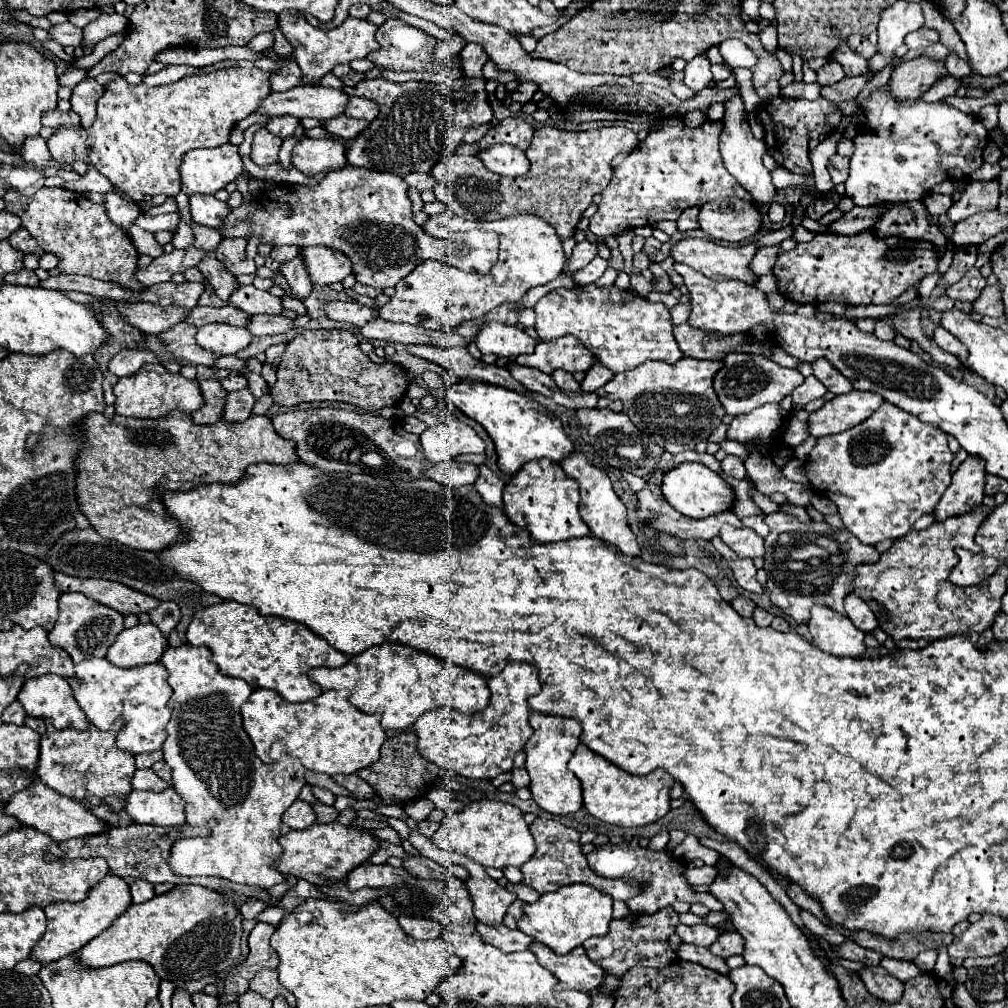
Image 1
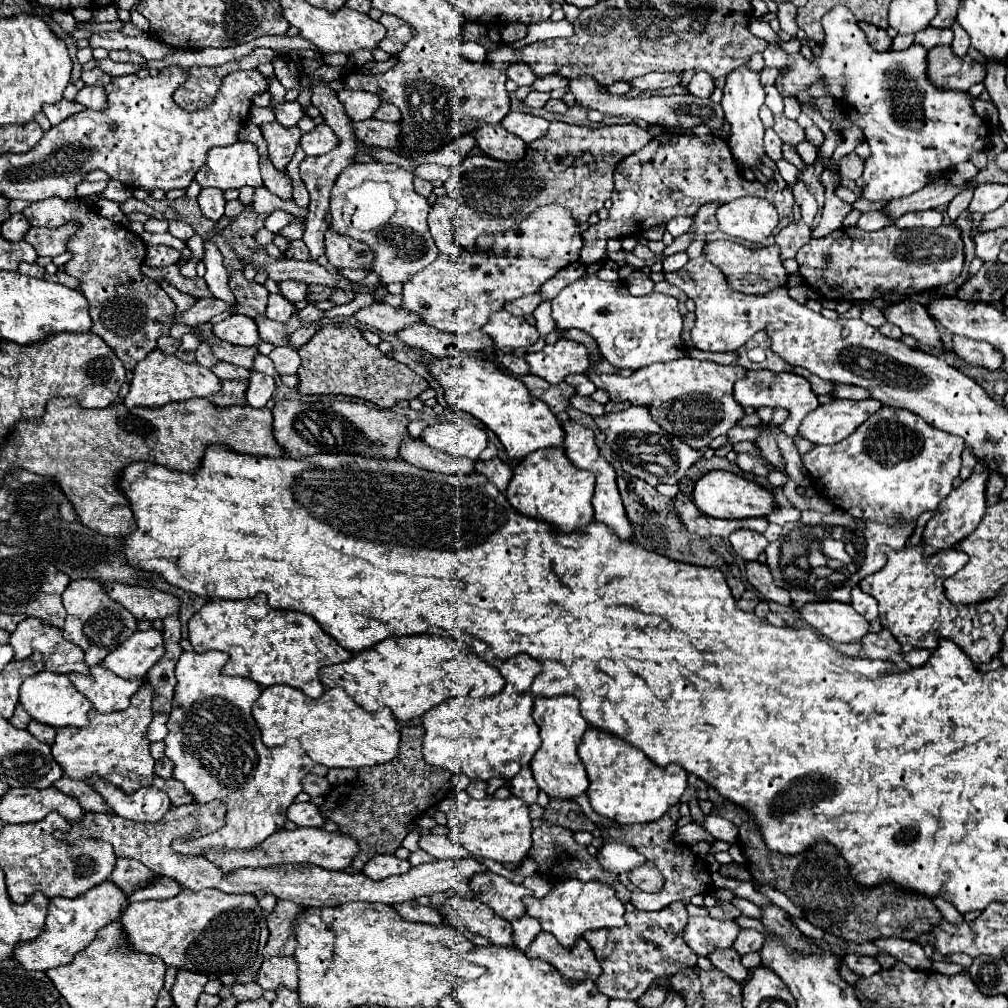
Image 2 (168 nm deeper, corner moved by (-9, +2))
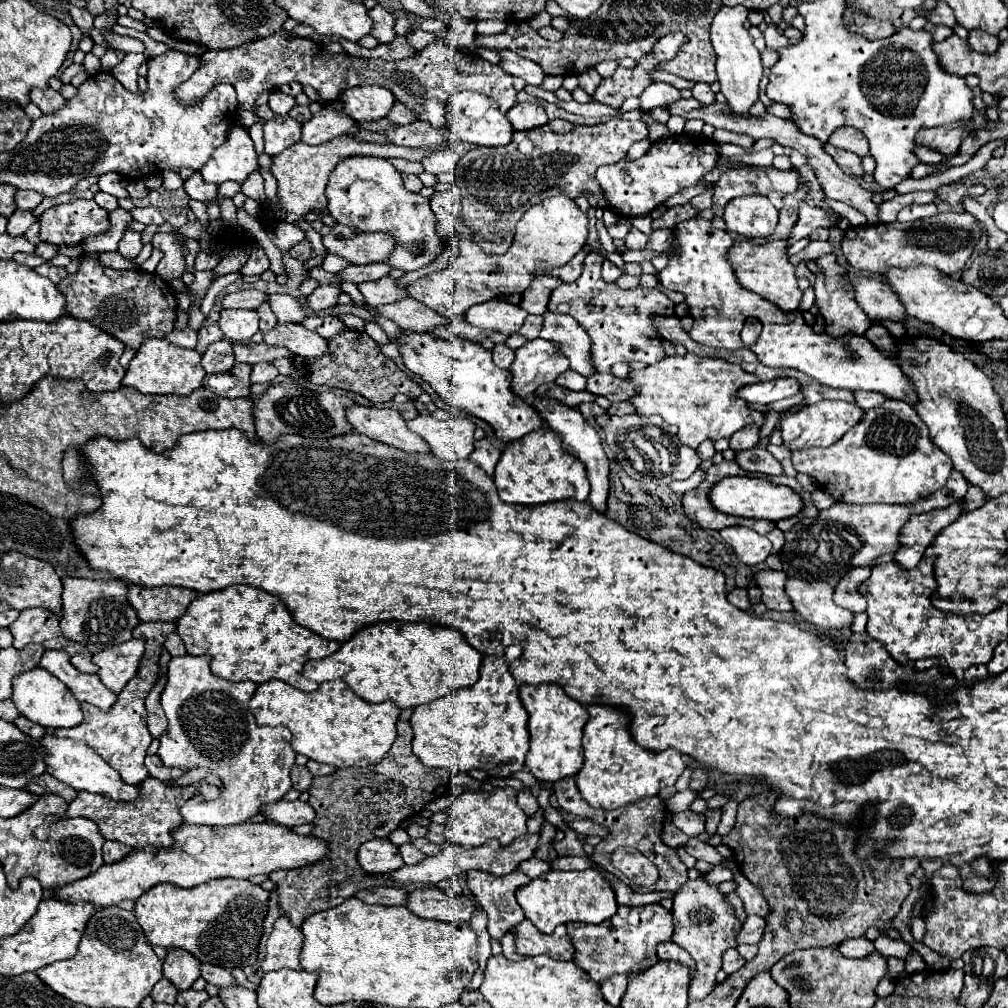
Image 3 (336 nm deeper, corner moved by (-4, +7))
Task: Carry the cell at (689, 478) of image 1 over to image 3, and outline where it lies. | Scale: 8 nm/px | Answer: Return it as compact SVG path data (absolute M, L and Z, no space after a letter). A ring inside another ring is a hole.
M734 476L734 478L720 480L714 486L710 500L716 506L716 510L720 510L720 512L734 514L734 516L746 516L746 518L762 518L762 520L770 520L770 522L792 518L804 508L802 498L792 488L772 484L764 478L746 478L746 476L744 478Z

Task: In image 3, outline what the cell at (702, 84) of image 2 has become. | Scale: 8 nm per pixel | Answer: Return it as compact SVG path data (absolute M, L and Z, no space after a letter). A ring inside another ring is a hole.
M704 82L694 84L694 88L692 88L692 96L694 96L702 106L710 106L710 104L716 102L712 88L710 88L708 84L704 84Z

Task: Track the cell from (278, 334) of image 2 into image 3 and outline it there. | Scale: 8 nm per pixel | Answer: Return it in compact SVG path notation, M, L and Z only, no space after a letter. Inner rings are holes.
M278 324L272 332L264 332L264 342L286 346L302 358L320 358L328 354L328 340L300 324Z

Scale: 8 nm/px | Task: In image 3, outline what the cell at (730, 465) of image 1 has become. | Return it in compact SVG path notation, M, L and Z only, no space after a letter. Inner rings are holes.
M750 448L736 454L736 462L746 472L758 472L766 476L782 476L782 464L764 448Z

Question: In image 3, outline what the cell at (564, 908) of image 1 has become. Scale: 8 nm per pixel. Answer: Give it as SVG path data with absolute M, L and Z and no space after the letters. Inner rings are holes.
M594 868L576 872L564 870L548 870L546 874L534 878L530 884L516 892L516 900L524 910L526 920L530 920L540 932L552 934L558 924L568 922L586 922L586 924L600 924L616 914L616 896L612 884Z

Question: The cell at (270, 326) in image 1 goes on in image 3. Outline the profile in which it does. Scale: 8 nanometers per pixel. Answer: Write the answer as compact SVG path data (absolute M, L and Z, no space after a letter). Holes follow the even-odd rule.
M336 284L318 286L318 288L306 298L306 302L308 302L308 306L310 306L312 310L326 310L326 308L330 308L330 306L336 306L340 292L342 292L342 290L340 290L340 286L336 286Z

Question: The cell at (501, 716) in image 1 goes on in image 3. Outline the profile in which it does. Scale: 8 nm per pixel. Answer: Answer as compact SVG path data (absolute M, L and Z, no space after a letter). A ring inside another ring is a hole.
M510 646L502 653L484 658L480 680L474 686L460 688L414 708L410 716L410 726L414 730L412 752L424 766L460 772L478 768L502 778L524 768L524 758L530 748L528 712L524 712L518 698L516 680L508 672L508 664L520 658L520 648Z

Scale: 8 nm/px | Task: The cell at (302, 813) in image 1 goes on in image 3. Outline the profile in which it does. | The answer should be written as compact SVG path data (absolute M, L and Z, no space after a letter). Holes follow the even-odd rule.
M300 800L270 802L270 804L264 804L260 808L260 812L264 814L264 818L268 822L274 822L274 824L280 824L286 828L292 828L298 824L310 824L316 816L316 812L312 812L312 806L306 802L300 802Z

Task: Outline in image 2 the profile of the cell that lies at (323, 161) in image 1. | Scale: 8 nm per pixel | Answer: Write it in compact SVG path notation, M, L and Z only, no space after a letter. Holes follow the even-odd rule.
M321 123L315 127L315 131L305 133L301 137L301 147L305 151L305 155L327 155L329 151L333 151L339 145L339 137L331 131L329 125Z

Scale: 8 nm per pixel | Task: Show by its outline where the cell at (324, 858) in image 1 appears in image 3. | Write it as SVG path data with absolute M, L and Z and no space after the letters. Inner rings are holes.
M180 824L172 830L174 844L164 850L144 846L132 850L118 862L102 864L94 874L80 878L72 884L50 890L52 896L64 902L88 902L96 908L114 906L122 900L136 902L146 890L160 882L170 882L182 888L194 888L214 878L252 878L256 874L270 874L274 870L292 870L312 864L324 856L324 844L312 836L298 836L280 824L238 824L238 826L192 826Z

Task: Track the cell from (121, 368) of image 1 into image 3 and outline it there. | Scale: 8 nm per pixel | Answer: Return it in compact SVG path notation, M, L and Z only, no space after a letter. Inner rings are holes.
M186 326L186 328L182 328L182 330L174 328L174 330L166 336L166 340L170 340L170 342L176 344L176 346L194 348L194 346L196 346L196 330L190 328L190 326Z

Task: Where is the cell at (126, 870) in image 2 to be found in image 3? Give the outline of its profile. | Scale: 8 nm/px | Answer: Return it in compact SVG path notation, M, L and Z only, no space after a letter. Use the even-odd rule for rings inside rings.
M106 840L104 842L104 862L108 862L108 864L128 856L128 852L132 852L132 848L128 848L122 842L116 842L116 840Z

